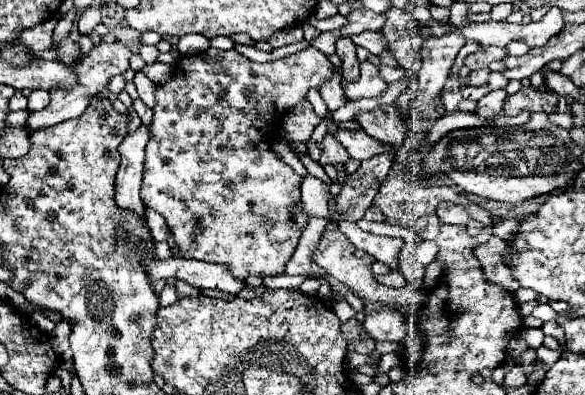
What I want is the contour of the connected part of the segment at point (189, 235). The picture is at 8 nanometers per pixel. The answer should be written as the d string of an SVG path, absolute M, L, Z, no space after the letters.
M208 48L200 54L194 56L184 56L176 62L176 66L172 68L172 76L168 82L156 86L156 106L154 106L154 122L150 126L150 142L146 146L146 164L144 164L144 184L142 184L142 200L146 208L152 208L156 212L160 212L176 240L176 244L180 246L184 258L192 258L192 260L202 260L202 262L218 262L218 264L228 264L232 274L236 278L246 278L250 274L260 274L260 276L274 276L274 274L282 274L286 262L290 260L290 256L296 250L298 238L302 234L302 228L306 226L306 214L298 214L298 220L292 218L292 206L298 204L300 206L300 184L302 178L274 152L274 144L280 138L280 130L278 130L278 116L284 116L286 112L290 112L296 104L300 104L300 100L306 98L310 88L320 88L326 80L330 80L334 74L340 74L340 82L342 82L342 90L346 94L348 100L360 100L360 98L376 98L386 90L386 82L380 78L378 68L370 62L360 62L360 76L350 82L342 76L340 70L336 70L330 60L318 52L316 48L304 48L292 56L280 58L280 60L272 60L266 64L256 64L248 58L244 58L242 54L238 54L236 50L216 50L216 48Z

